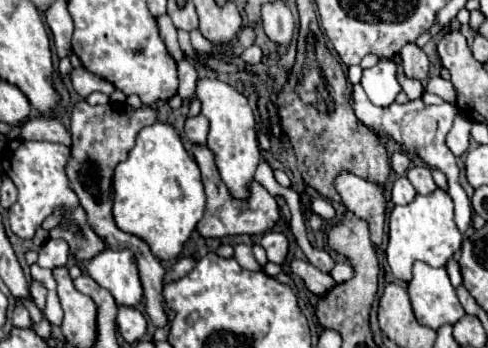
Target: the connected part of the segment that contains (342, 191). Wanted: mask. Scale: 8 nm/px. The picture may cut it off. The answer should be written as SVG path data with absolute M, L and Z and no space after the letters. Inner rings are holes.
M345 171L335 179L335 187L343 199L343 205L349 211L353 211L357 217L369 221L373 245L379 247L383 241L385 225L383 189L371 181L365 181L365 179Z

